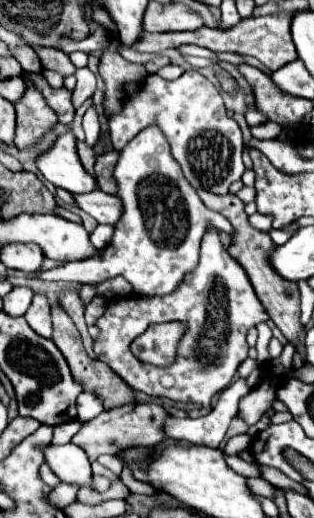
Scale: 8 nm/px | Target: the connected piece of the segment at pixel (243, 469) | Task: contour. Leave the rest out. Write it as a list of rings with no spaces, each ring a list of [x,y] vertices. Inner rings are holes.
[[[224,455],[224,459],[230,468],[232,468],[235,472],[240,475],[246,477],[261,477],[261,473],[259,472],[258,468],[255,464],[248,463],[239,456],[226,456]]]

